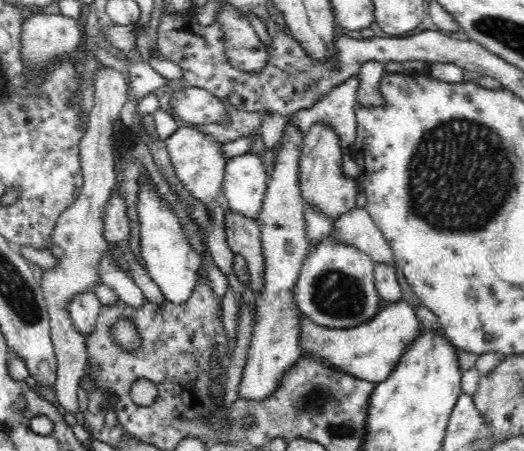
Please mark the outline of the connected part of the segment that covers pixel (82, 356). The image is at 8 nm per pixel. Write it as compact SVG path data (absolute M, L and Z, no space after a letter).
M104 69L95 75L94 79L95 92L93 94L94 104L89 113L86 133L79 143L79 160L81 161L81 170L83 173L83 186L81 187L78 199L62 211L59 215L54 231L51 235L51 245L62 247L64 255L56 259L58 265L54 265L48 270L42 270L40 287L48 315L51 323L51 340L57 359L57 378L55 379L55 396L56 402L68 414L76 417L78 411L78 398L76 391L80 387L80 382L86 377L88 370L87 345L85 336L82 335L75 327L70 317L68 306L75 295L79 293L93 292L93 289L103 283L100 276L100 260L108 254L109 241L105 238L105 209L109 202L110 193L114 188L114 164L112 163L112 142L117 135L117 124L121 114L121 109L127 100L128 83L122 76L122 73L114 69Z

